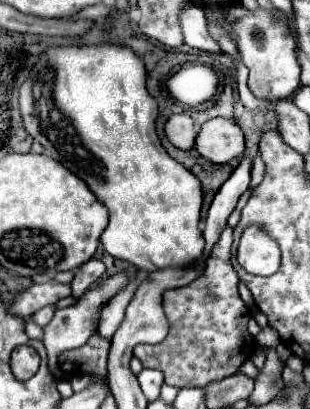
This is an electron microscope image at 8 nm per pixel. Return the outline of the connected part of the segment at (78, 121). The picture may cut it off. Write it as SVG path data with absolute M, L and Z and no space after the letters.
M56 45L40 53L28 79L20 87L20 115L26 131L58 159L66 169L78 175L100 197L110 211L108 227L102 233L104 249L122 261L144 271L164 267L186 267L198 261L204 249L200 223L202 191L198 179L174 161L156 133L158 101L146 89L144 61L124 45Z

